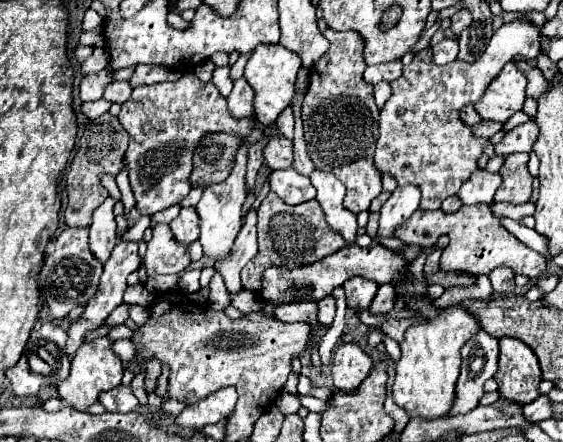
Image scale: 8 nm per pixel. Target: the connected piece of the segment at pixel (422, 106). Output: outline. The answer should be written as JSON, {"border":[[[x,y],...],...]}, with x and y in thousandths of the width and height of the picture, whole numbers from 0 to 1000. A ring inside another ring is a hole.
{"border":[[[925,36],[904,54],[893,54],[876,77],[876,86],[872,86],[865,113],[854,122],[854,131],[840,145],[808,136],[808,140],[776,149],[762,131],[766,127],[762,109],[744,118],[726,149],[716,149],[712,176],[694,186],[698,213],[694,213],[691,231],[684,235],[684,244],[677,249],[677,267],[673,267],[677,303],[670,317],[670,339],[666,339],[666,376],[673,380],[673,389],[691,389],[705,407],[709,421],[719,421],[719,416],[744,421],[748,439],[751,439],[748,466],[744,466],[748,475],[780,475],[783,457],[798,443],[808,443],[812,430],[819,425],[819,416],[847,385],[847,357],[858,348],[858,335],[869,326],[865,312],[840,308],[837,290],[819,276],[815,249],[833,231],[847,231],[858,217],[869,186],[915,127],[925,127],[933,136],[950,136],[961,118],[957,104],[950,104],[954,95],[957,95],[957,72],[954,72],[950,54],[940,45],[940,36]]]}

